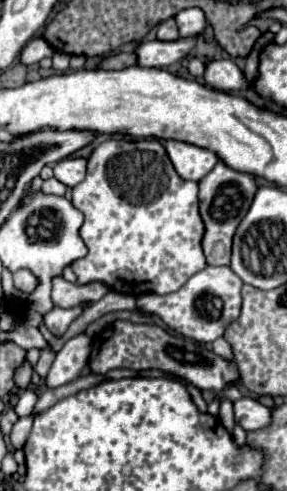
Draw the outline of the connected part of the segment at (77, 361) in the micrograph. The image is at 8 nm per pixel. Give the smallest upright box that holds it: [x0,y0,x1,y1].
[45,333,91,387]

